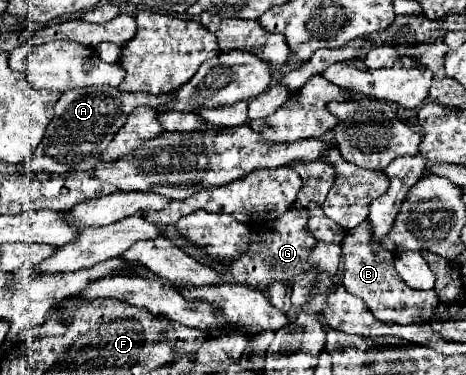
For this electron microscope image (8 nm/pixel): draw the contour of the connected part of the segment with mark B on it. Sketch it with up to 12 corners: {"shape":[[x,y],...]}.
{"shape":[[368,219],[348,231],[342,285],[386,323],[428,323],[440,299],[408,287]]}

